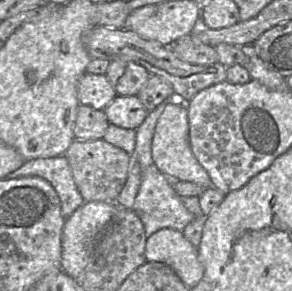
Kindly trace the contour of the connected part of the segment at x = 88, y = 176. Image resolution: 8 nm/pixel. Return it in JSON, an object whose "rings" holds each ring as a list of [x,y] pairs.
{"rings":[[[74,139],[63,155],[69,163],[74,182],[84,201],[115,202],[128,176],[129,154],[104,139]]]}

